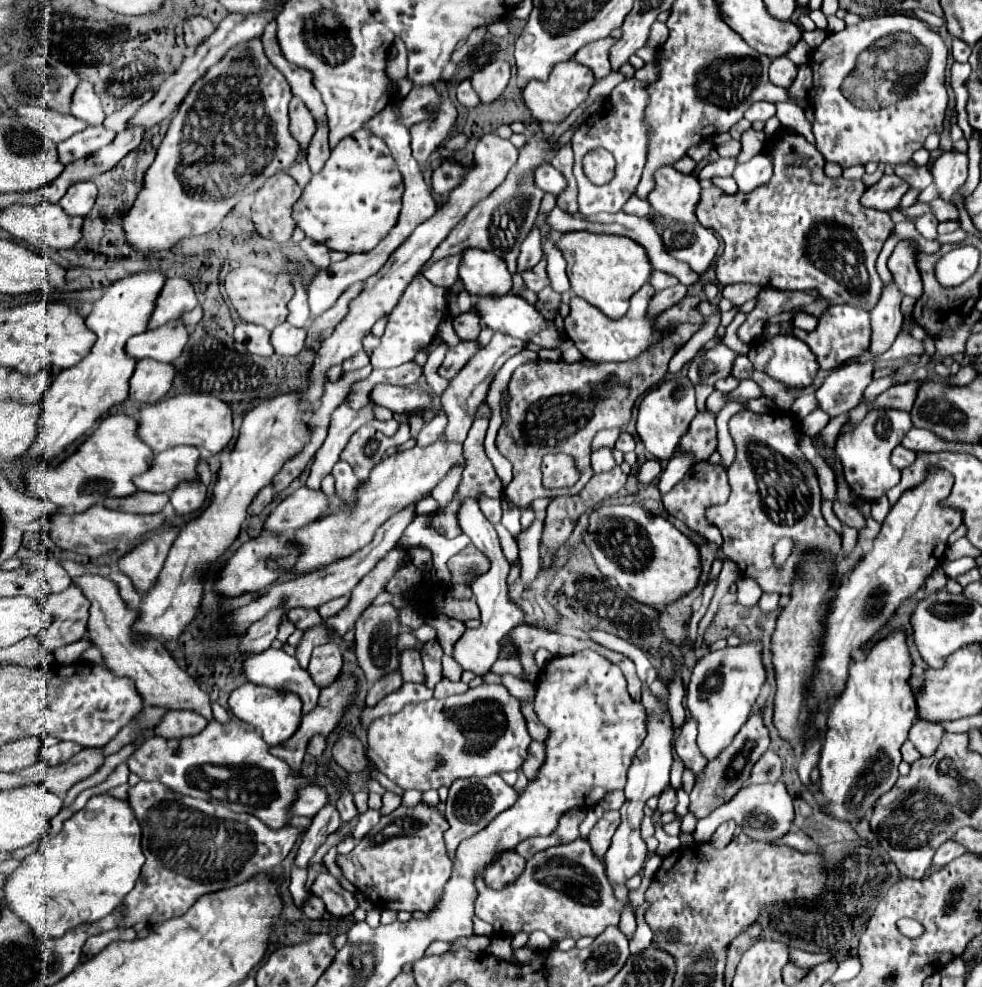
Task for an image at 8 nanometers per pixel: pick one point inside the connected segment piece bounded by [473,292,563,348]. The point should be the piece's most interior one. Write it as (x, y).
(509, 314)

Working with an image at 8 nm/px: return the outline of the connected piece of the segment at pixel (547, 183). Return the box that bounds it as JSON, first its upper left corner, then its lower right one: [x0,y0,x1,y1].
[535,164,567,196]

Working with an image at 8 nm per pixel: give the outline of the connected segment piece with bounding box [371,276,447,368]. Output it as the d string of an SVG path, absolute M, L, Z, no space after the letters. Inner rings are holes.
M423 276L413 278L411 286L407 286L397 308L387 318L385 334L381 336L381 346L377 346L371 354L371 366L395 368L395 366L401 366L403 362L411 362L415 356L415 350L433 340L433 336L437 334L437 326L445 318L445 314L447 314L447 290L433 286Z

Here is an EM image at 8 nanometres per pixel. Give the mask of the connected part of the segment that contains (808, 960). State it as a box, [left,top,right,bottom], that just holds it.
[791,950,829,968]

